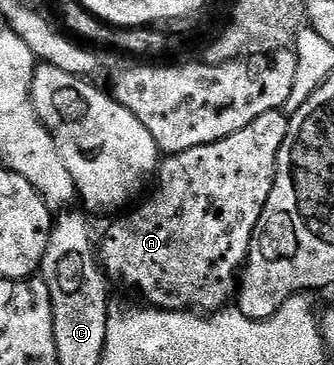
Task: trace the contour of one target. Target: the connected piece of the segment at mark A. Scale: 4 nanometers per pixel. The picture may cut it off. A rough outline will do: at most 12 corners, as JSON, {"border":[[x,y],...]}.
{"border":[[282,110],[165,155],[107,275],[155,310],[235,301]]}

